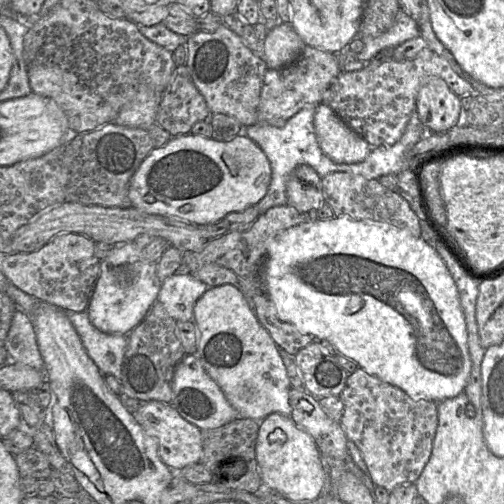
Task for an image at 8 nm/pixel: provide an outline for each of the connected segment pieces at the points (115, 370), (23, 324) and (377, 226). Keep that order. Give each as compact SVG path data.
M86 311L66 312L66 314L80 336L88 355L94 361L100 371L104 375L113 375L115 378L121 381L121 367L124 353L128 344L128 335L110 334L98 330L90 322Z
M17 309L5 339L8 361L44 371L44 362L36 340L32 317Z
M344 216L313 222L305 218L270 242L264 280L280 320L292 324L302 334L330 341L369 375L402 389L412 399L441 402L465 389L471 358L459 292L435 249L407 229Z

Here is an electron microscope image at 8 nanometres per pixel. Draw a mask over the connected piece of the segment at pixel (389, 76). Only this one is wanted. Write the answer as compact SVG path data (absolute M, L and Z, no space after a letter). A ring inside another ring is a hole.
M425 47L411 60L365 64L361 70L342 71L326 90L322 103L329 106L371 147L391 145L399 140L416 110L416 99L423 80L440 77L459 97L473 93L472 85L456 74L445 58Z

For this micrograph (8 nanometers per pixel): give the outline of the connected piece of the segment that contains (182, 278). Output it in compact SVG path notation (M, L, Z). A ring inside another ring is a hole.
M175 273L161 282L157 302L176 321L193 321L196 301L209 287L191 274Z

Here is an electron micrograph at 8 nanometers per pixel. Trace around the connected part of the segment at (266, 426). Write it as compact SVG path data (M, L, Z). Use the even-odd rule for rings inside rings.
M272 413L259 421L256 460L265 486L292 502L310 502L322 494L324 468L312 437L290 418Z

